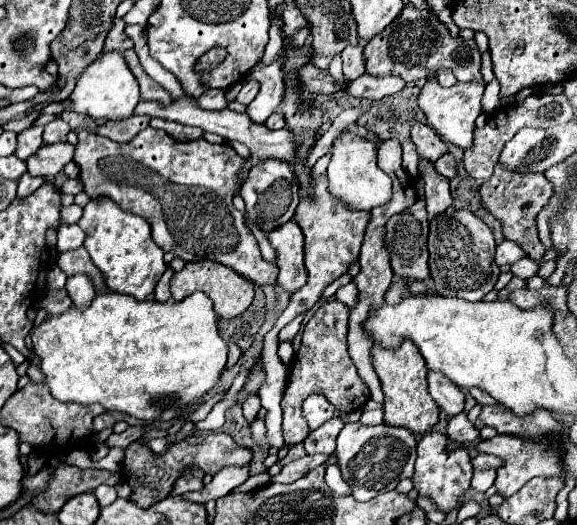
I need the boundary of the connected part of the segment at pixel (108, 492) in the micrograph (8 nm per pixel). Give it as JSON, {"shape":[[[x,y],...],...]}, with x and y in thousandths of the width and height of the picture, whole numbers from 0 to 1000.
{"shape":[[[172,924],[161,939],[165,939],[165,947],[168,947],[168,954],[172,954],[172,962],[175,962],[175,966],[185,966],[189,958],[196,958],[196,954],[203,950],[199,931],[196,931],[196,928],[189,928],[189,924]]]}

